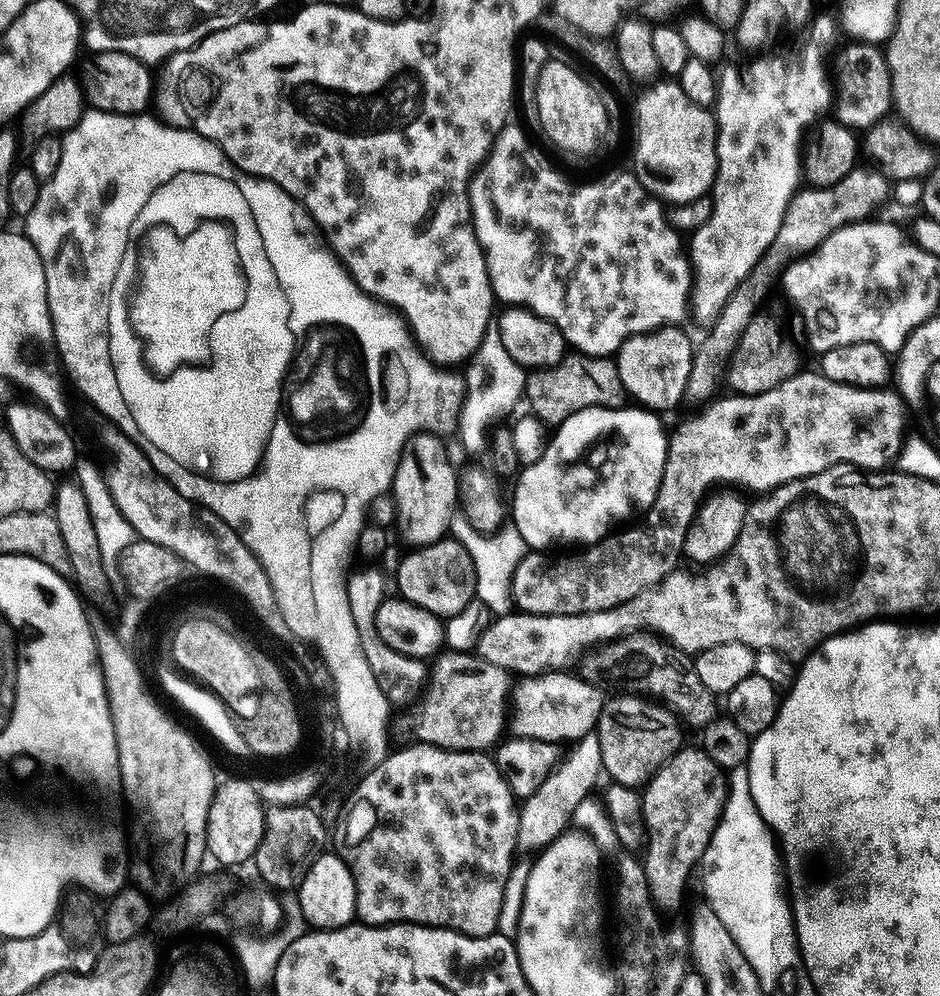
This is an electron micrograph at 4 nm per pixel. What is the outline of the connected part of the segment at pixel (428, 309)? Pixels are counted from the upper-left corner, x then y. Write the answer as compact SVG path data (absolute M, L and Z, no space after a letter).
M434 2L434 7L427 14L412 18L416 20L375 20L366 18L366 14L355 7L308 4L293 20L276 20L273 24L260 24L264 22L256 18L243 20L241 24L210 34L192 48L169 56L163 65L164 73L158 76L158 89L154 94L155 107L160 107L159 115L164 123L171 124L173 128L190 128L205 136L219 146L235 168L242 169L247 176L272 180L286 190L290 198L298 201L308 211L317 229L322 230L327 247L348 269L352 281L373 300L399 313L420 351L437 366L463 365L470 361L487 332L488 324L494 320L494 297L484 252L472 225L468 188L474 173L487 159L492 141L504 129L509 119L508 111L514 108L514 93L518 88L518 60L504 60L504 56L494 50L488 56L480 54L480 64L474 66L476 60L472 58L476 56L468 56L468 52L464 52L468 42L462 38L462 20L466 16L466 2Z

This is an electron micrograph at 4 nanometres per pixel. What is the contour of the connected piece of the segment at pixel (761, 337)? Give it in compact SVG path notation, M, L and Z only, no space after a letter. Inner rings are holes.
M757 314L750 326L740 336L731 356L726 360L726 376L728 372L728 384L733 393L741 396L757 396L774 386L778 386L783 380L789 380L801 371L802 364L798 360L798 354L794 345L788 341L786 333L780 329L779 324L764 314Z

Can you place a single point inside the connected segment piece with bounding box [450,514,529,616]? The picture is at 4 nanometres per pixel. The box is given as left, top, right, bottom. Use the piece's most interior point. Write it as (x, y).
(495, 556)

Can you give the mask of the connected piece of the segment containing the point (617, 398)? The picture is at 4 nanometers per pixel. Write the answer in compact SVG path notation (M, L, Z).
M565 354L562 362L550 368L540 368L527 373L524 396L528 402L531 415L537 416L546 426L559 426L570 418L570 414L578 414L578 410L587 408L623 408L626 404L626 393L622 386L622 378L618 378L615 359L607 356L585 356L583 354Z

